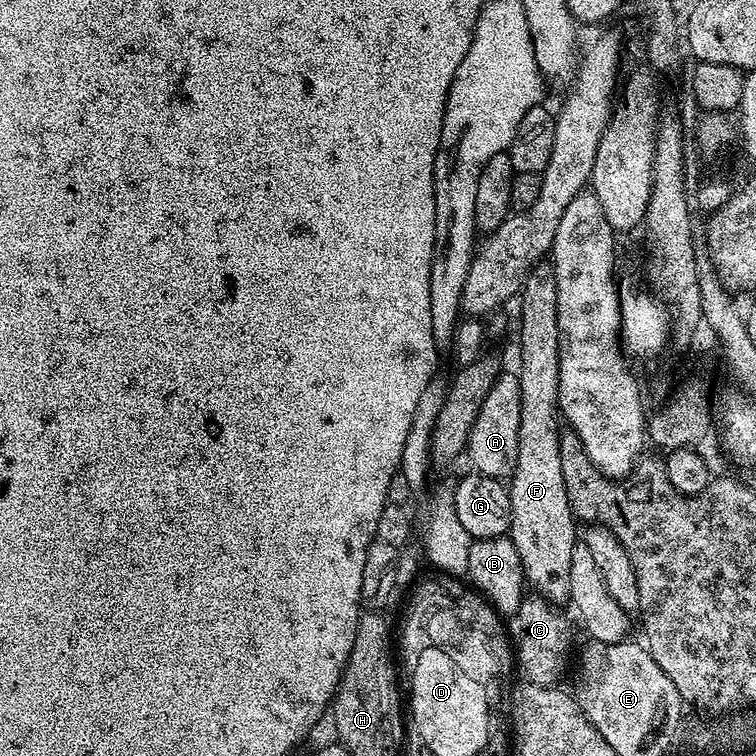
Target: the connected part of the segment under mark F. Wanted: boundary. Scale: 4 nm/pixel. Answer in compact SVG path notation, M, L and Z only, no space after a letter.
M541 262L532 269L532 273L524 279L524 287L518 297L520 304L520 368L518 375L520 377L520 389L522 390L522 422L518 426L518 458L516 459L516 468L510 477L510 491L508 497L512 503L512 527L510 529L510 538L518 550L518 558L524 567L524 578L529 585L532 584L537 593L547 601L556 606L563 605L571 597L570 590L570 566L572 565L572 555L578 547L578 528L576 532L577 517L570 506L570 498L566 496L566 482L562 482L562 454L560 453L560 433L562 431L561 421L558 419L558 401L560 398L560 331L558 330L558 286L556 285L556 274L552 269L551 263Z

